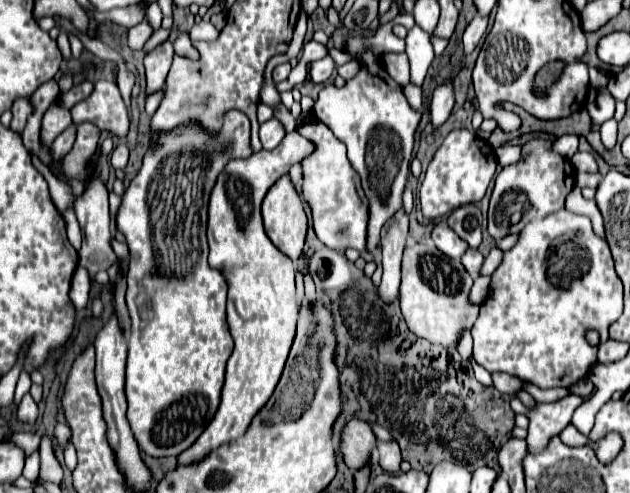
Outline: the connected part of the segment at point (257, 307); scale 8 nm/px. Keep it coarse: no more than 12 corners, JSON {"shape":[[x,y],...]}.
{"shape":[[313,141],[231,161],[213,187],[209,265],[235,349],[221,405],[177,457],[245,435],[297,325],[295,269],[261,203]]}

